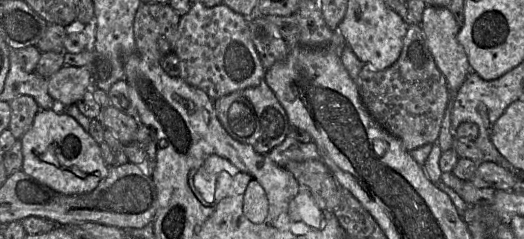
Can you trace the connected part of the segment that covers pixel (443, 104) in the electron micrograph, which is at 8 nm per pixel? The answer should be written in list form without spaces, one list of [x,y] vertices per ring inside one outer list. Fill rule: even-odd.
[[[409,25],[400,56],[394,64],[384,70],[375,70],[364,64],[354,82],[372,118],[397,138],[406,151],[437,143],[449,104],[449,90],[419,25]]]

